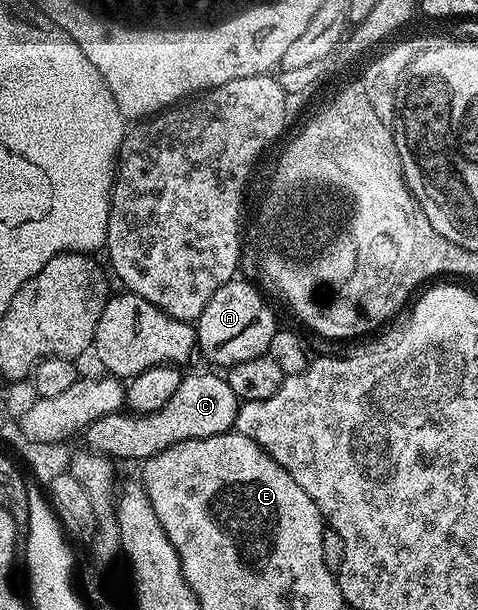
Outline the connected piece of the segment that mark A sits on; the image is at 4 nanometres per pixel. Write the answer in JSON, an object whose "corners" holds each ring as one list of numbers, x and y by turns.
{"corners":[[242,277,229,279,216,293,212,293,212,301,204,305,204,313,196,320,196,347,210,363,215,363,218,369,232,365,240,365,240,361,252,361,252,357,260,357,269,352,272,337,280,330,280,323,274,320,274,311,266,304,266,299,250,283,245,283]]}

